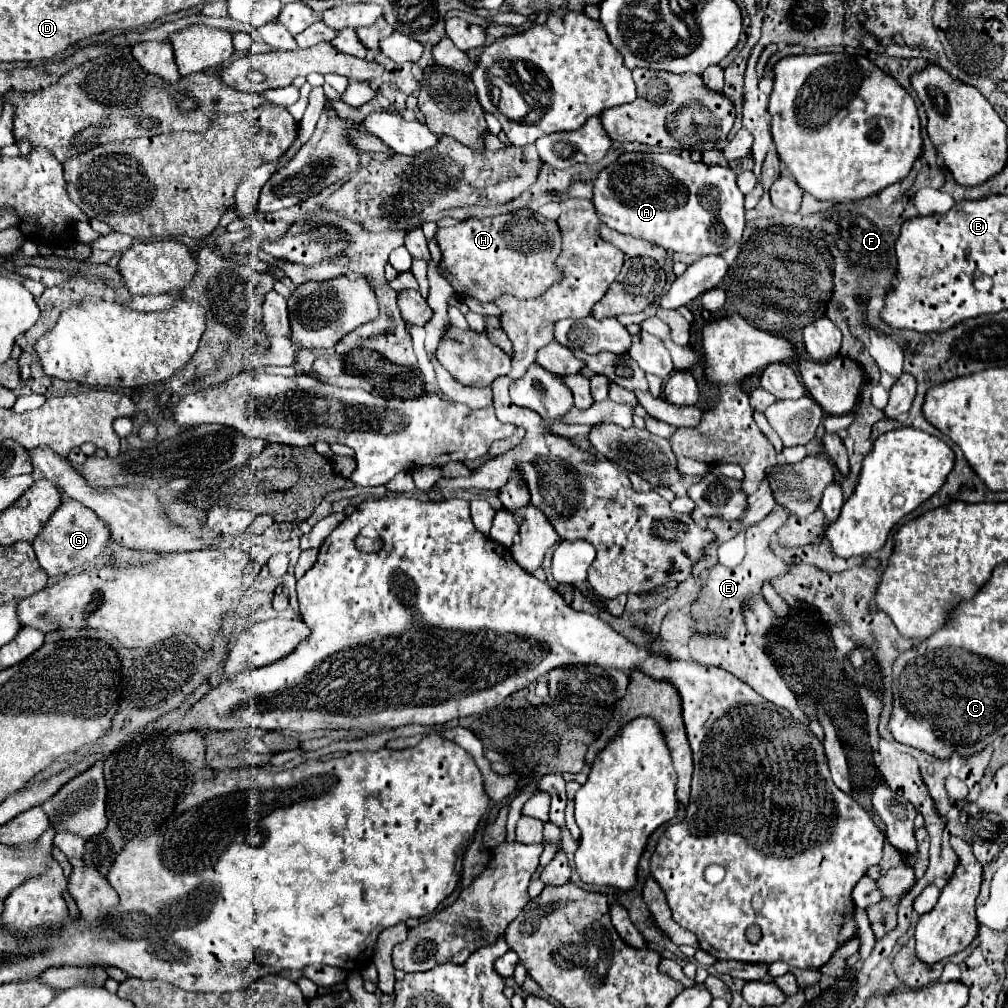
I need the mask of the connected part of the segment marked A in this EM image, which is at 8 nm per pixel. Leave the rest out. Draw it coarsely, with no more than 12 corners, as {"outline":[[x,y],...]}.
{"outline":[[673,152],[621,154],[593,204],[669,252],[741,240],[735,172]]}

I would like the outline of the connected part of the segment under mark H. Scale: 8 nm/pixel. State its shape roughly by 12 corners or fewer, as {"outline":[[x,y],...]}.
{"outline":[[529,210],[441,228],[457,294],[541,296],[559,270],[555,222]]}

